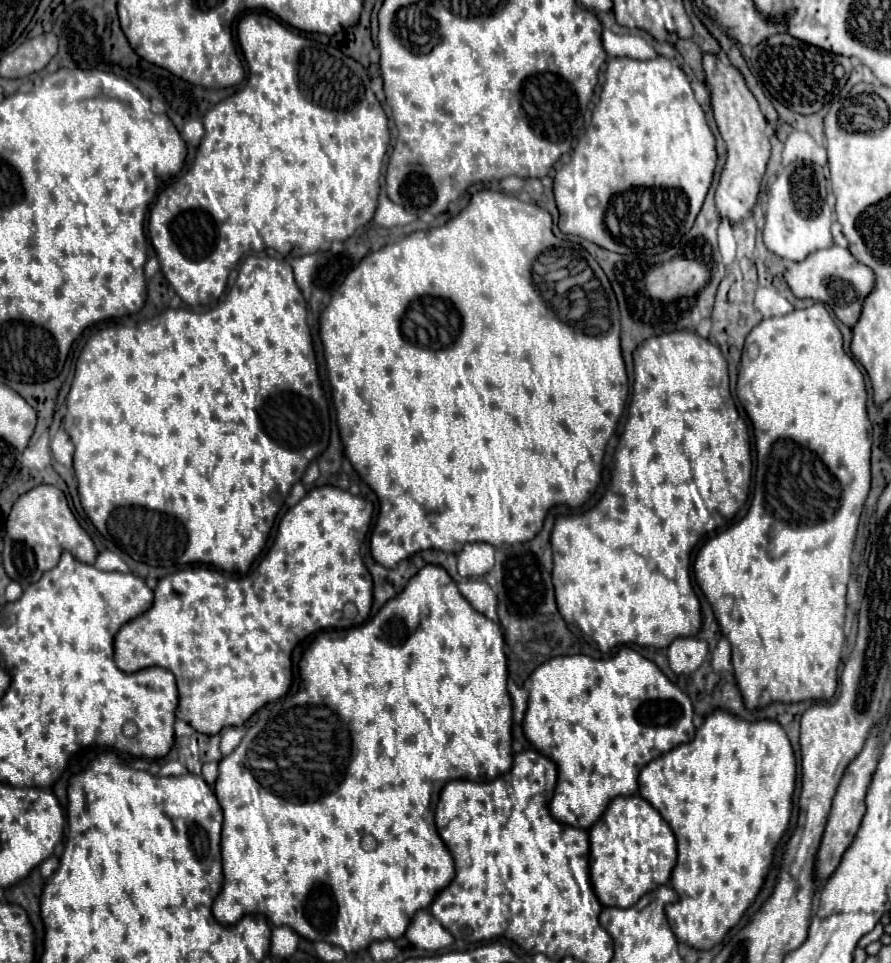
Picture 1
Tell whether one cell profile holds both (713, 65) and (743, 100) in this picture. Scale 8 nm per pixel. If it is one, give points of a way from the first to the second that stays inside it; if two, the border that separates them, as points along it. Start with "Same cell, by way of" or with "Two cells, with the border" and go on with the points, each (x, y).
Same cell, by way of (718, 93)

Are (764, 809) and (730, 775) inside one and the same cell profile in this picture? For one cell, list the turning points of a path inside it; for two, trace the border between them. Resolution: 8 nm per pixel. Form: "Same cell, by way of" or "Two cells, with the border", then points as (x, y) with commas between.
Same cell, by way of (753, 783)

